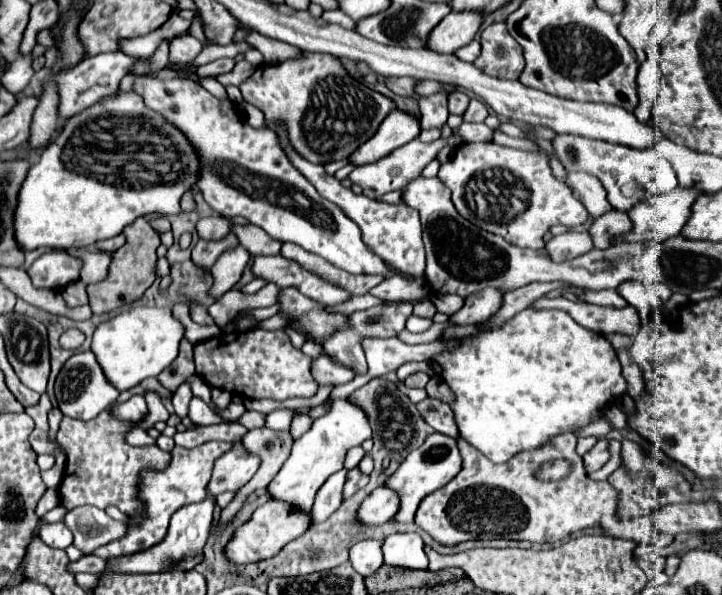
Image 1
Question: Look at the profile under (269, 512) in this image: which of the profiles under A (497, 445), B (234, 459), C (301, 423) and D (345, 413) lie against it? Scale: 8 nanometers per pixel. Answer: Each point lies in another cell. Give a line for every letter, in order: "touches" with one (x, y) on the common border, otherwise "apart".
A: apart
B: apart
C: apart
D: touches (289, 504)

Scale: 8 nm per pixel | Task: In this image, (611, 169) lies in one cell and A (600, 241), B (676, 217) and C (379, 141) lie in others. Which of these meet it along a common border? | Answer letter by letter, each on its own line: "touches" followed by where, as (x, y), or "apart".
A: touches (619, 211)
B: touches (651, 196)
C: apart

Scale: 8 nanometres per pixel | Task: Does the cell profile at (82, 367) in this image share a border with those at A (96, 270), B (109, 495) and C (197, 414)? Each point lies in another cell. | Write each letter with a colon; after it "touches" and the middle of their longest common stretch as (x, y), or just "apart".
A: apart
B: touches (91, 418)
C: apart

